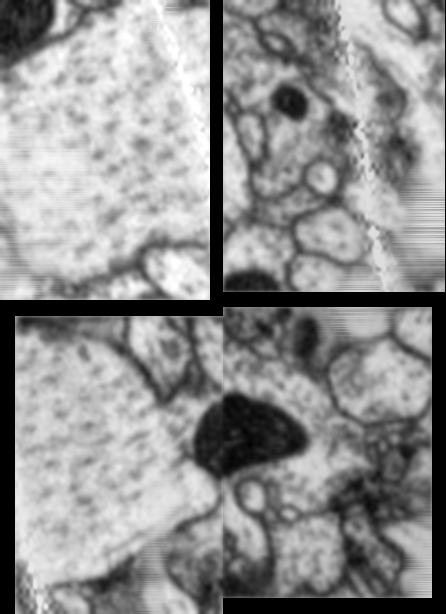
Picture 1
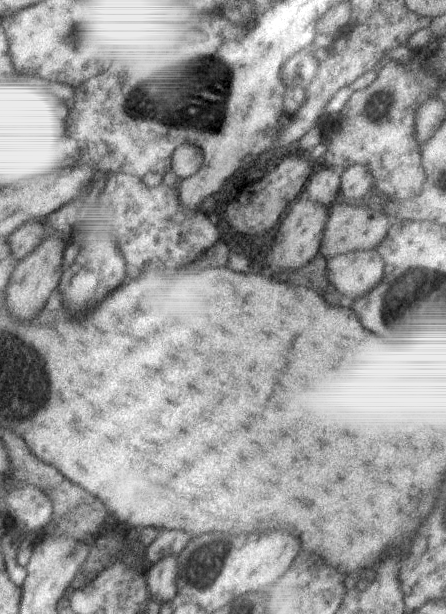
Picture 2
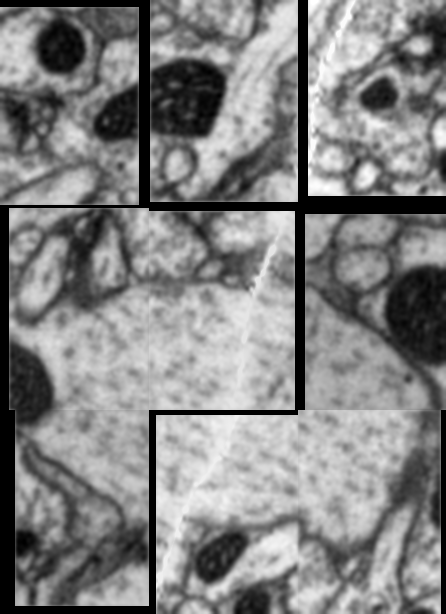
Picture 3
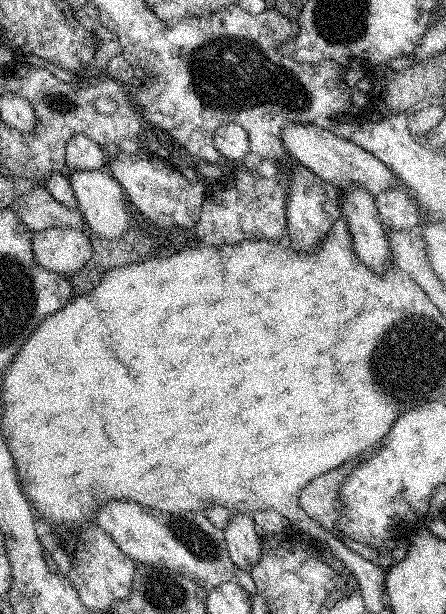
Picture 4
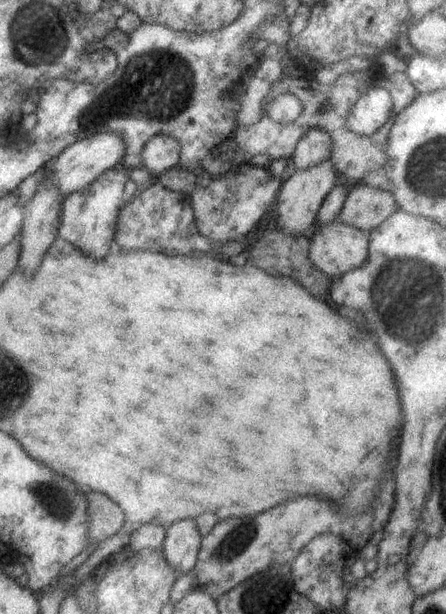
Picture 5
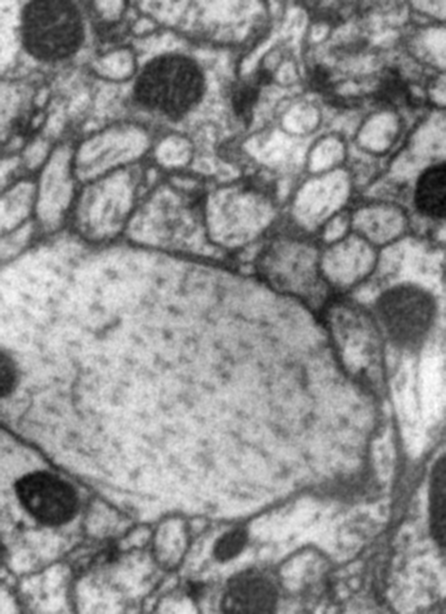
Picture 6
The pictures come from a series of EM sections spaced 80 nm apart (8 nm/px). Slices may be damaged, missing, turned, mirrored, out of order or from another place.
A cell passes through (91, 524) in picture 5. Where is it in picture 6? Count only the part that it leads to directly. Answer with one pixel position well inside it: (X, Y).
(103, 523)

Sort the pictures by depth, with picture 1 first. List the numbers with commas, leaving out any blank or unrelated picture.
1, 2, 3, 4, 5, 6

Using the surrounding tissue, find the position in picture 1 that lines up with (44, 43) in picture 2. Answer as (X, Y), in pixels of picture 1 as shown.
(407, 384)

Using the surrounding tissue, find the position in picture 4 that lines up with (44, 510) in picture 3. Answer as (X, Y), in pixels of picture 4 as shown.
(376, 492)

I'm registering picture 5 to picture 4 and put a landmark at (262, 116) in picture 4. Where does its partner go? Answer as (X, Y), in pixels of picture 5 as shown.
(131, 132)

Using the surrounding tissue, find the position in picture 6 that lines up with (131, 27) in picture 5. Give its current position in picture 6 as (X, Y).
(152, 28)

